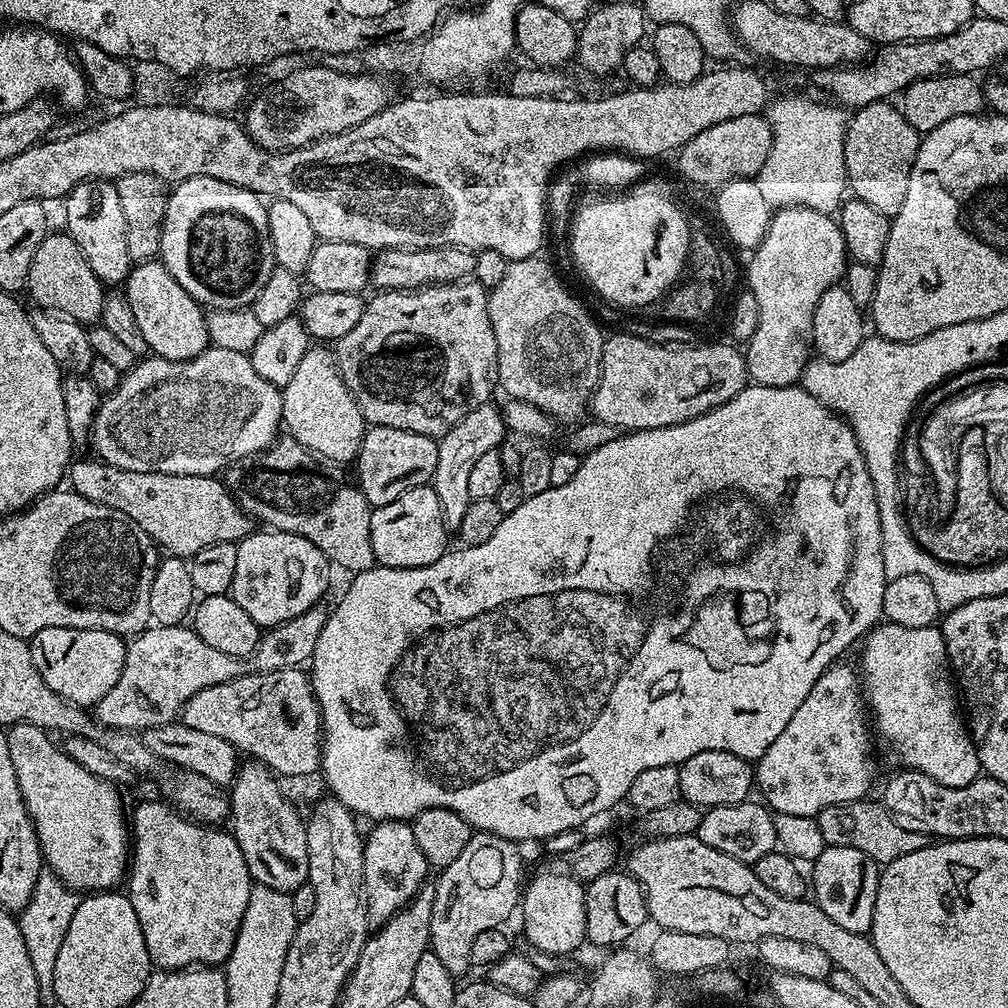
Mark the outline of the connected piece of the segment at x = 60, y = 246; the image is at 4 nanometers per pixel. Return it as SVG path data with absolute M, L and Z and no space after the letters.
M63 231L48 234L34 252L30 262L26 292L32 295L32 304L47 308L49 312L61 312L74 318L79 324L92 326L99 321L106 295L105 285L90 270L86 254L78 250L78 242Z

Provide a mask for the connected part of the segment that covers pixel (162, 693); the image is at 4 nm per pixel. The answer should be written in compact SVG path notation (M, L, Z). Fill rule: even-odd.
M149 626L127 645L127 650L118 682L114 682L110 694L94 706L96 719L127 732L139 733L145 728L173 723L194 694L208 686L230 682L246 671L241 657L214 650L214 646L198 638L191 626Z

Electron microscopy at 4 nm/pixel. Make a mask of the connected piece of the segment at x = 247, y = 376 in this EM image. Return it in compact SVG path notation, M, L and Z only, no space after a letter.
M209 347L202 354L198 354L189 360L167 360L161 356L149 355L141 359L133 368L120 377L120 385L112 392L107 393L101 399L100 408L96 411L96 417L92 423L91 447L96 447L95 455L105 464L113 464L122 470L134 470L135 472L153 472L154 474L190 474L191 476L216 476L232 467L247 456L257 456L272 445L277 439L282 428L284 415L282 414L281 389L262 378L257 370L254 370L250 355L235 352L234 350L222 350Z

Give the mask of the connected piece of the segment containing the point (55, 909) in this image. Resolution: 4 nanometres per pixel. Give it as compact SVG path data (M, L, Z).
M51 870L41 871L38 882L34 886L34 894L30 902L24 907L23 912L19 913L20 929L22 930L22 942L26 942L26 954L30 954L30 966L34 966L34 974L40 983L40 999L44 1002L55 1001L54 994L54 966L58 959L58 950L66 938L66 929L70 927L70 918L74 918L74 910L80 905L81 897L67 884L62 883L60 879Z

